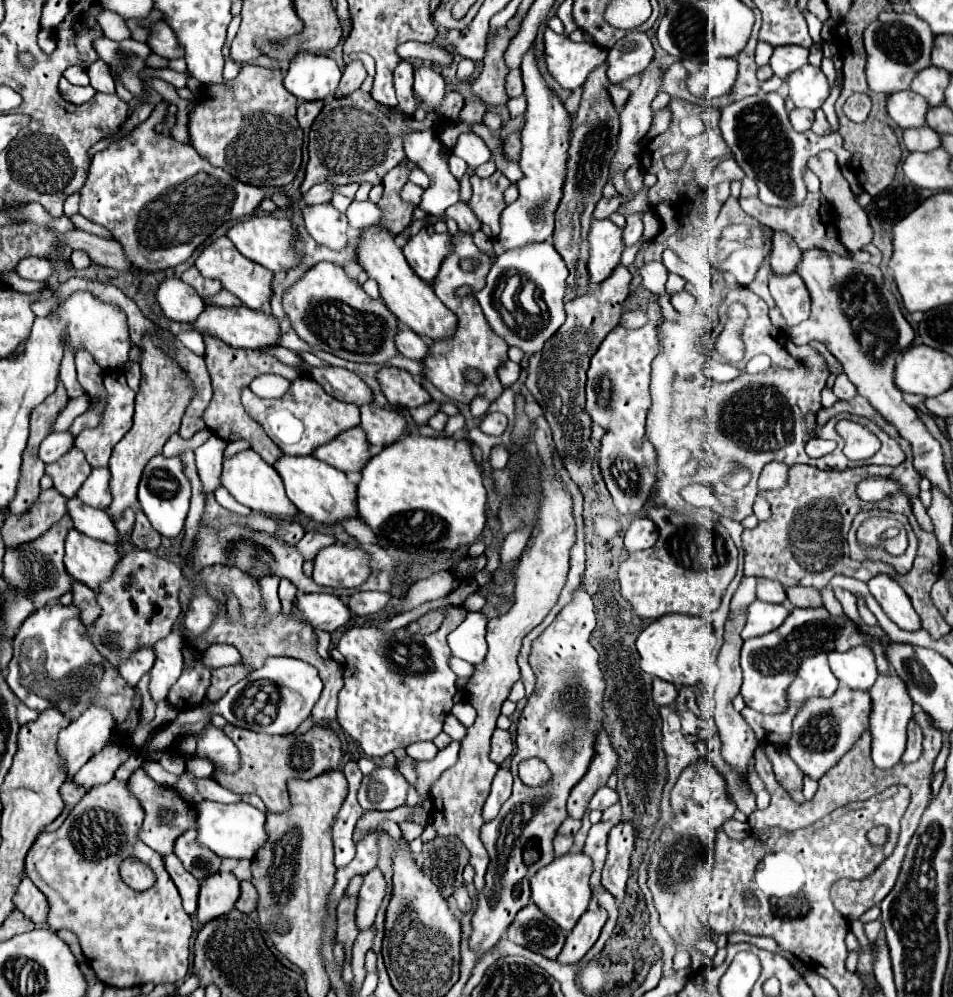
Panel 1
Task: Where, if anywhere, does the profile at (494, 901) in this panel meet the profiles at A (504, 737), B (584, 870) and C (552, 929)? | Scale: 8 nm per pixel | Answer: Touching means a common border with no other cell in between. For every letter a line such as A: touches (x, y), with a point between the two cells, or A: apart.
A: touches (514, 748)
B: touches (534, 874)
C: touches (514, 918)

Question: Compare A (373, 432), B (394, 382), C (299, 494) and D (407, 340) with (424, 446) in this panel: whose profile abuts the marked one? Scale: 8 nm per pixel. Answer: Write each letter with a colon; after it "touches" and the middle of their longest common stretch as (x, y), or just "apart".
A: touches (395, 441)
B: apart
C: touches (356, 501)
D: apart

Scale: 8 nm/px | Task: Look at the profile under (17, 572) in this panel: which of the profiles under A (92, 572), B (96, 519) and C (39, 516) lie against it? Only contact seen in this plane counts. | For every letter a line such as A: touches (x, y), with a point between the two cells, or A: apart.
A: touches (64, 554)
B: touches (71, 519)
C: touches (39, 535)

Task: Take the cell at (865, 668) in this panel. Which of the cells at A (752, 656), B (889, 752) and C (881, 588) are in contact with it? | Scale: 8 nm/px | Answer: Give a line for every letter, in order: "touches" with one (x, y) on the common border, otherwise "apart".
A: touches (846, 650)
B: touches (873, 683)
C: apart

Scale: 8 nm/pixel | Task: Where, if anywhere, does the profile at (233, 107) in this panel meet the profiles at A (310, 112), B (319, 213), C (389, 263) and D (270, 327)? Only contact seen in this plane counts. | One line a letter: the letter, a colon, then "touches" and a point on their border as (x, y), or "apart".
A: touches (296, 116)
B: apart
C: apart
D: apart

